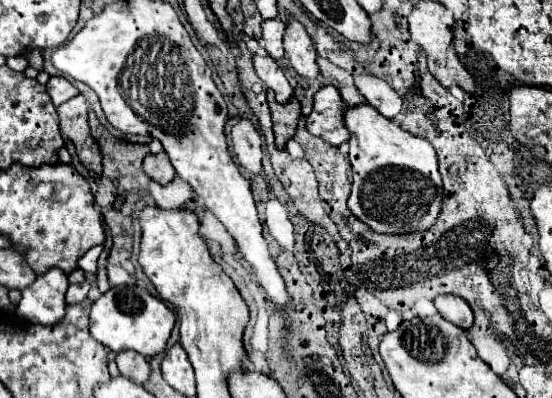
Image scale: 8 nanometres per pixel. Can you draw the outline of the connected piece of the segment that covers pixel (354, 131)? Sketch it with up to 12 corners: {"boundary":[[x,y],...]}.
{"boundary":[[370,104],[346,110],[350,212],[378,234],[430,230],[430,142]]}

